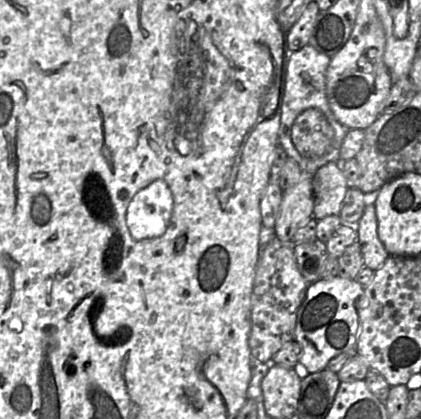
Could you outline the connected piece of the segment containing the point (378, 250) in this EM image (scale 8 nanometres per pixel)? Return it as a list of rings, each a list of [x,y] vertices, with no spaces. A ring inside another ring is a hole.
[[[375,205],[365,207],[362,217],[356,224],[364,266],[377,270],[390,256],[378,237],[378,221]]]

